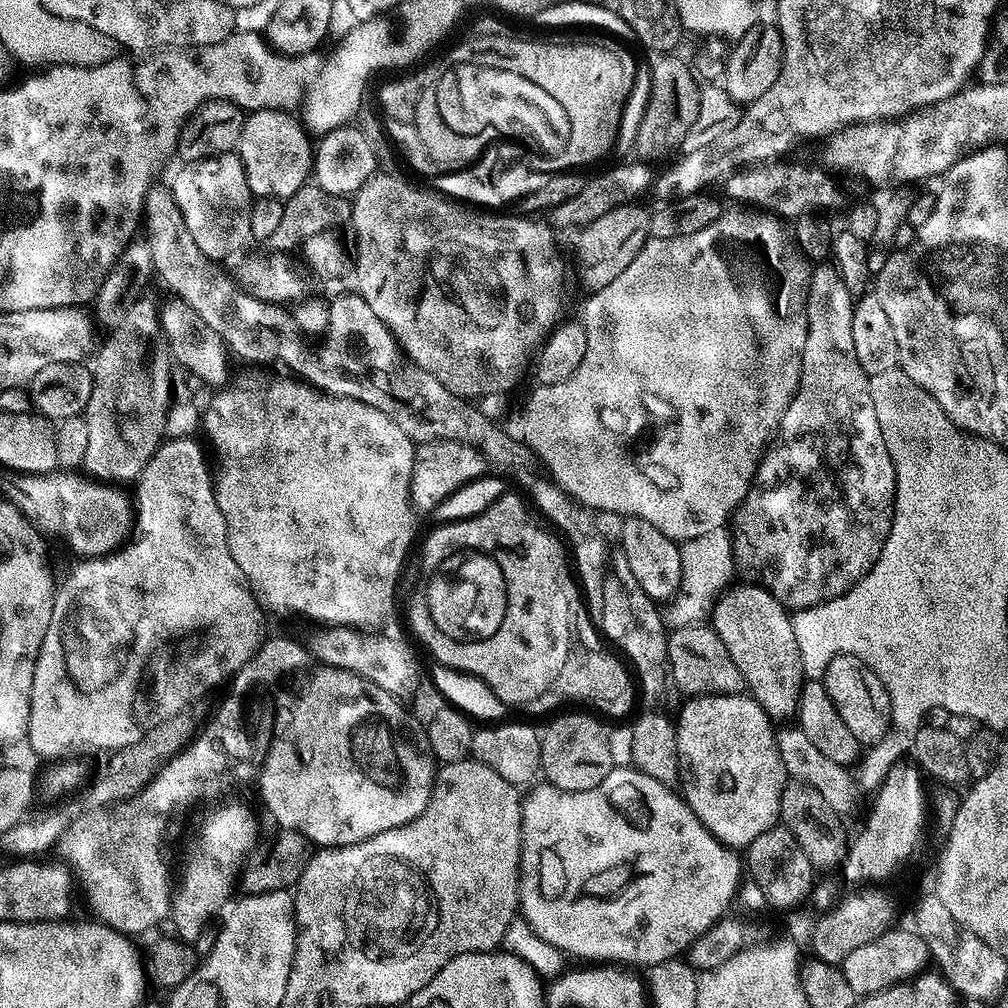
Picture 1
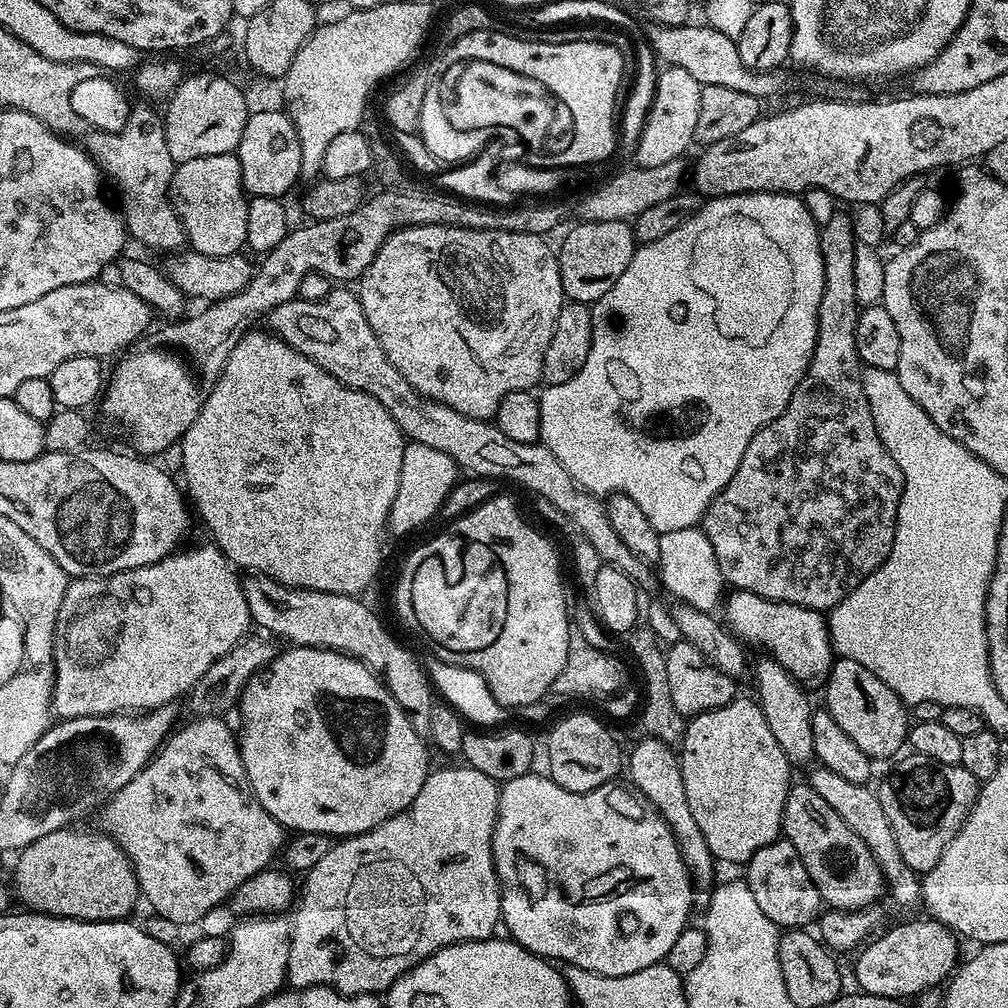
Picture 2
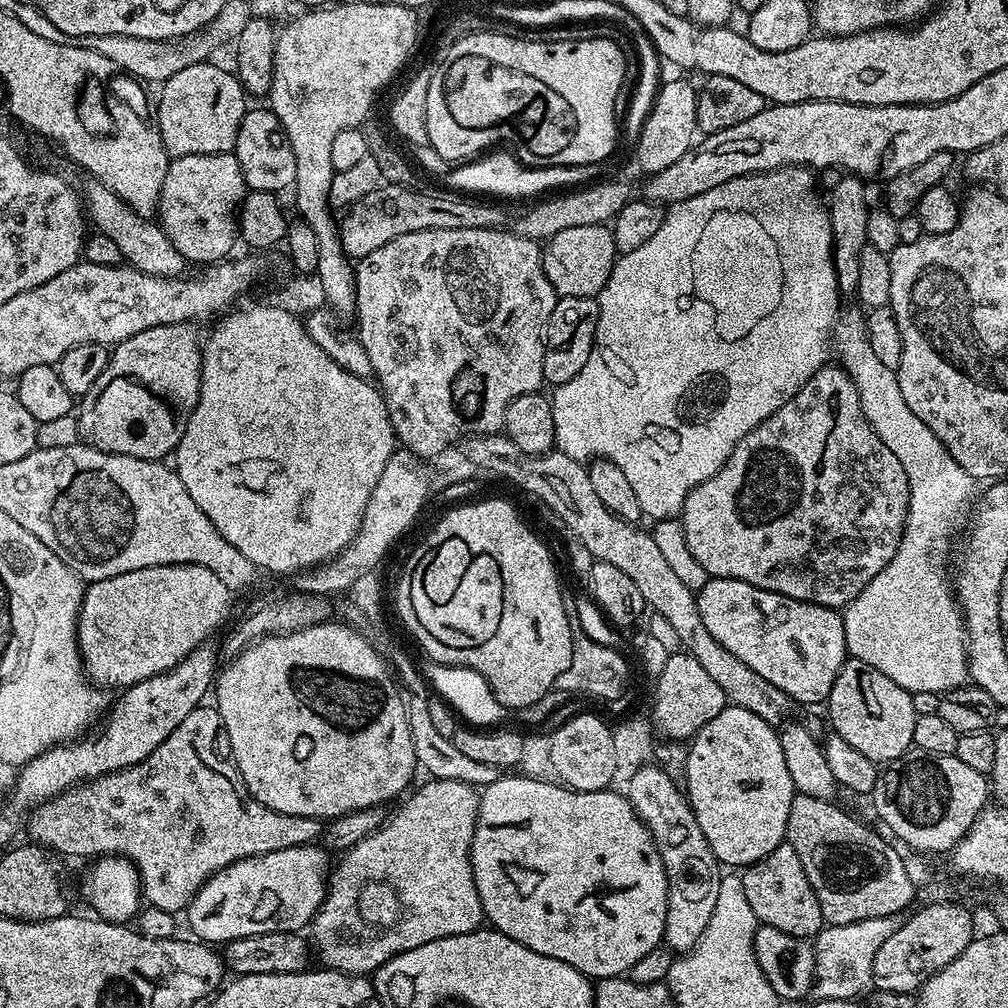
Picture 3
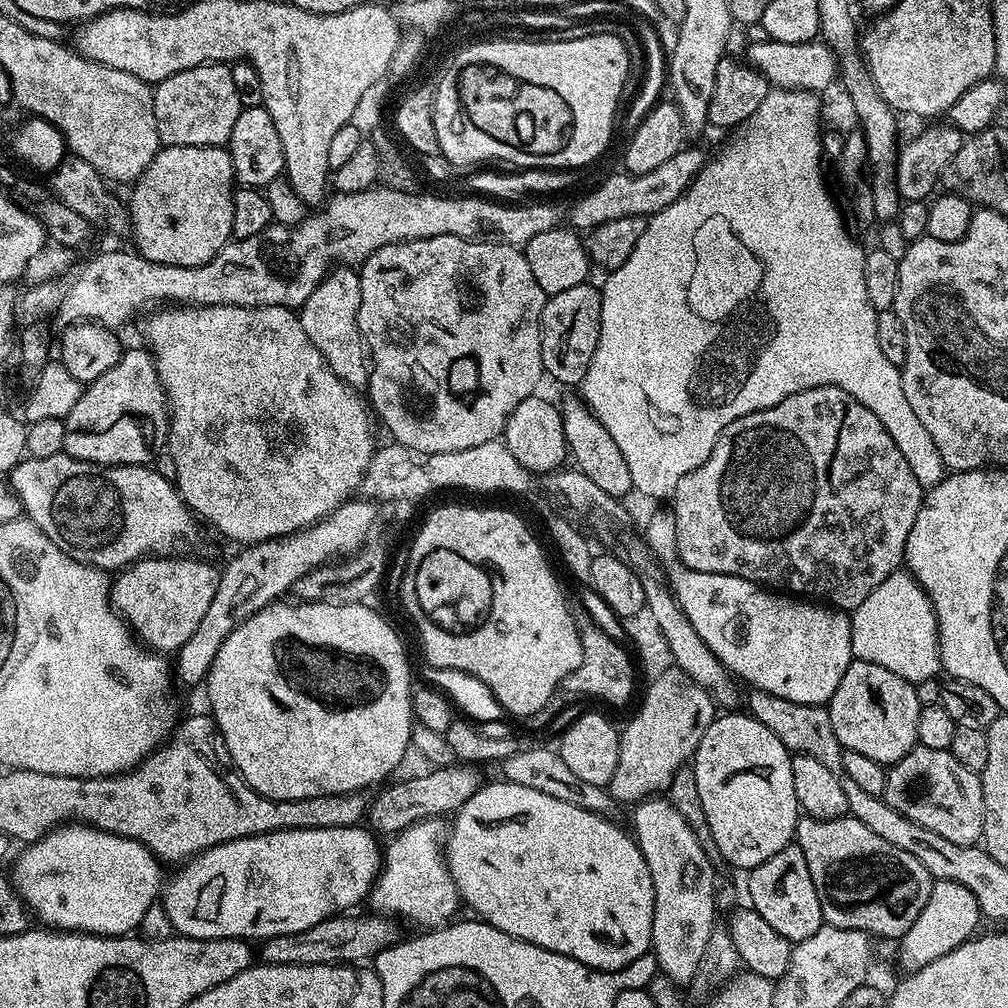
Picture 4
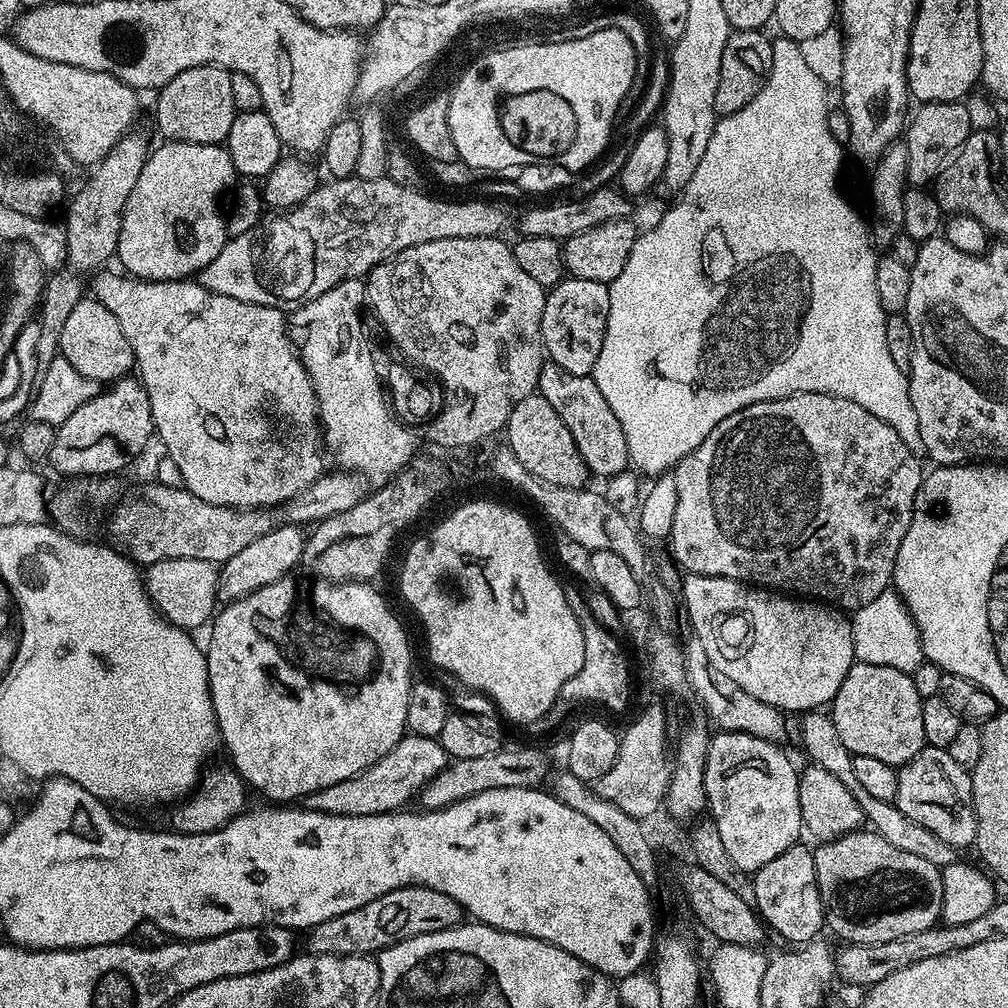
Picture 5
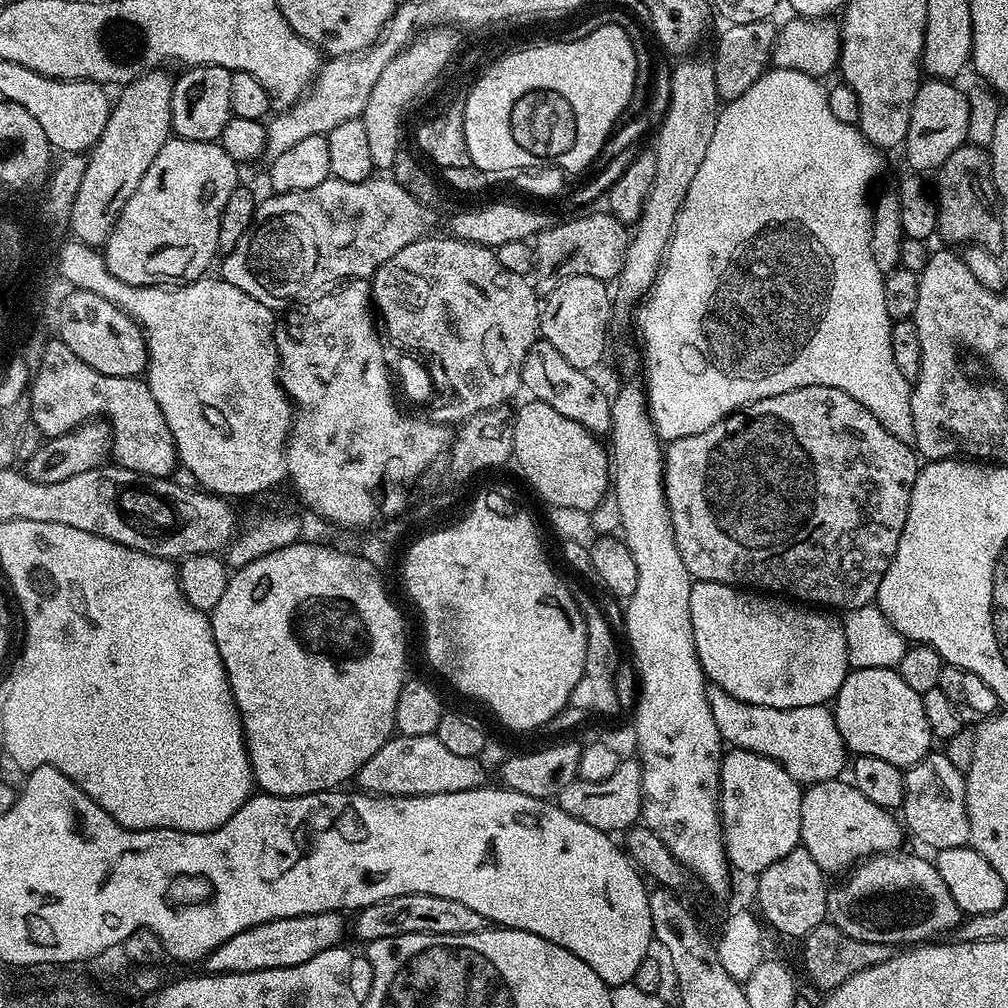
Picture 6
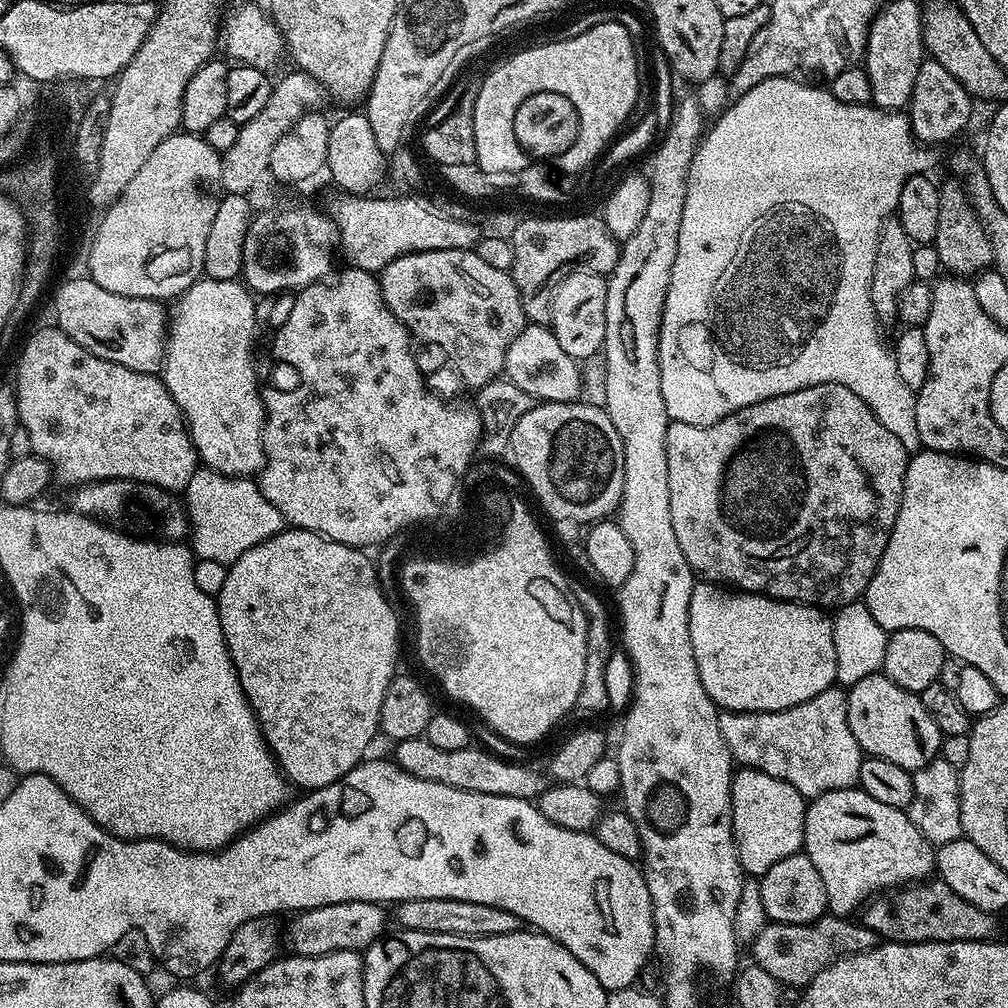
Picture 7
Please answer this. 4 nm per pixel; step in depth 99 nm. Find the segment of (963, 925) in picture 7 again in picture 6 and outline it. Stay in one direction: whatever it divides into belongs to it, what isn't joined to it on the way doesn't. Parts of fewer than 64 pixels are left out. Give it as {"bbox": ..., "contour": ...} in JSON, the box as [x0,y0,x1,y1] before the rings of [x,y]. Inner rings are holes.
{"bbox":[827,854,962,946],"contour":[[[881,854],[878,856],[869,856],[861,859],[860,863],[855,865],[843,877],[844,880],[840,885],[833,887],[828,893],[828,915],[827,919],[838,930],[842,930],[842,934],[850,934],[850,938],[862,938],[862,942],[882,942],[883,944],[895,944],[897,946],[919,946],[925,942],[935,941],[943,932],[951,933],[956,925],[962,919],[962,913],[958,902],[954,902],[954,898],[950,895],[950,890],[946,890],[946,882],[942,882],[942,874],[938,874],[935,863],[931,859],[923,860],[920,856],[900,856],[901,854]]]}

